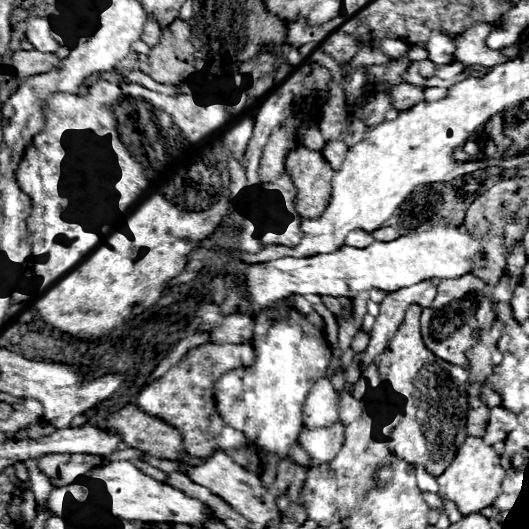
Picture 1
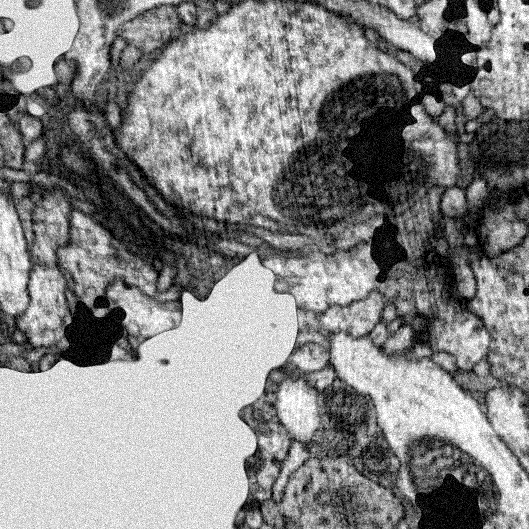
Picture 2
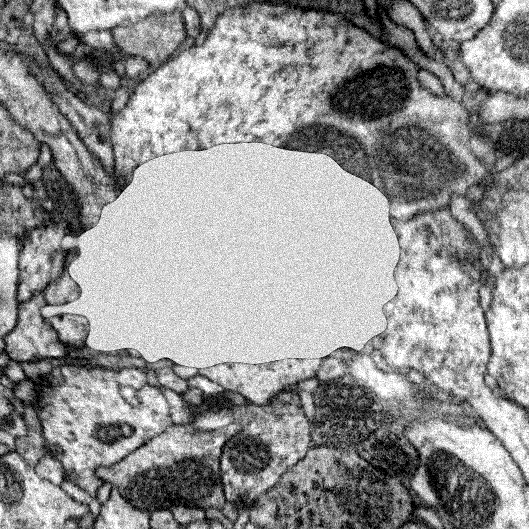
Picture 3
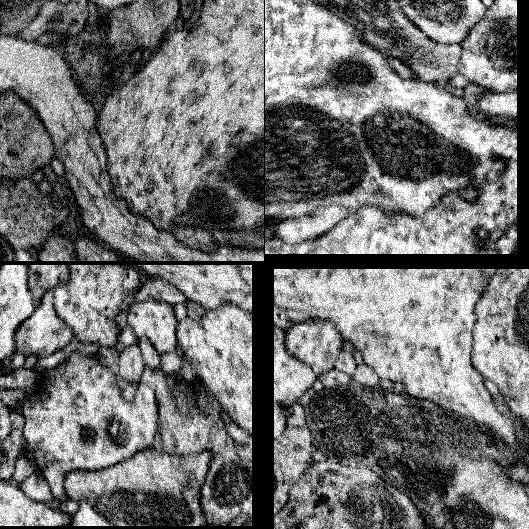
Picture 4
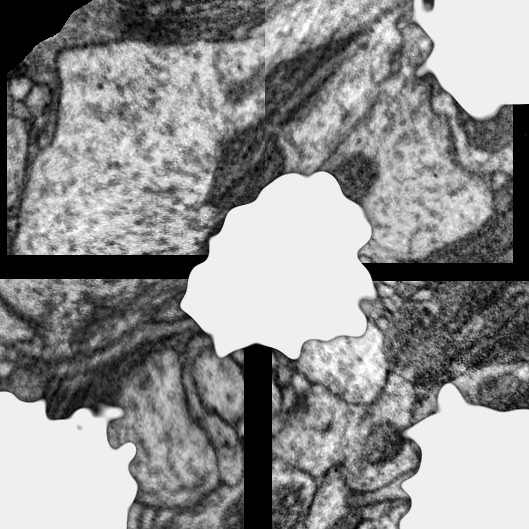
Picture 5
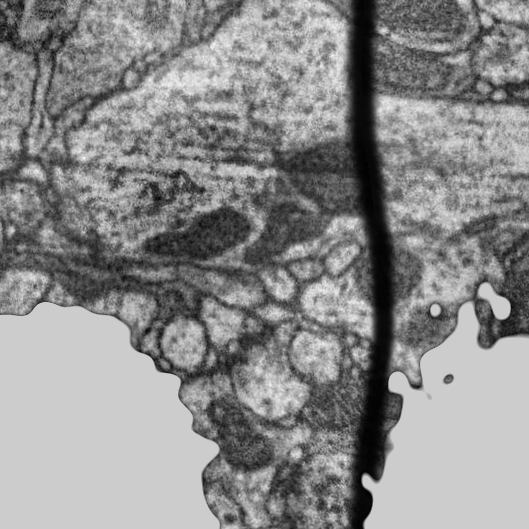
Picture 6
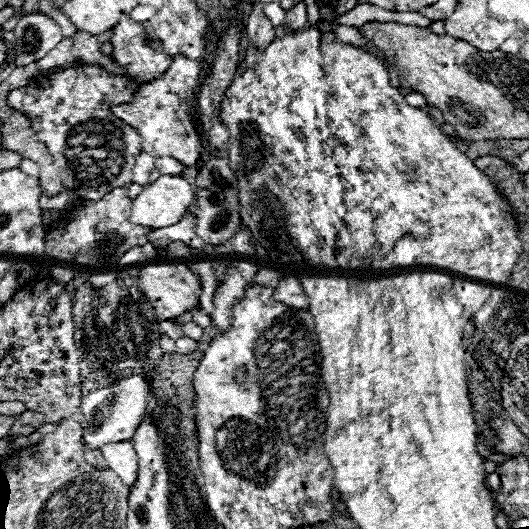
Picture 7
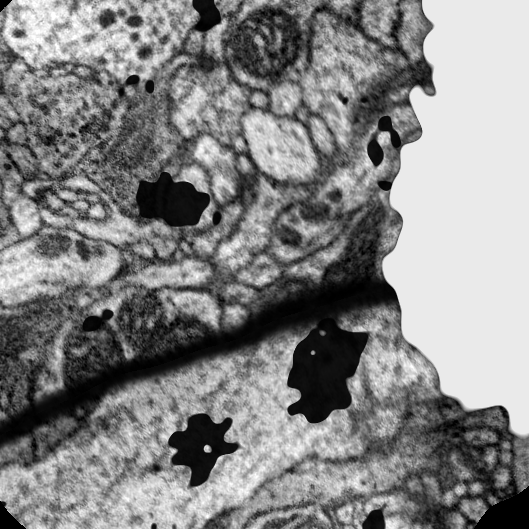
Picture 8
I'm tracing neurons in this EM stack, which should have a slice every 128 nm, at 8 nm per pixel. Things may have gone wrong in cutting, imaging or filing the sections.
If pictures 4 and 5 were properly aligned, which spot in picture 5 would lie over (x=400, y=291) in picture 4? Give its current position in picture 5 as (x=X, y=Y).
(x=357, y=194)

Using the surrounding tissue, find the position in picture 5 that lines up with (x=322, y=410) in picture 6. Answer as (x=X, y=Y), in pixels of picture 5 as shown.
(x=394, y=362)

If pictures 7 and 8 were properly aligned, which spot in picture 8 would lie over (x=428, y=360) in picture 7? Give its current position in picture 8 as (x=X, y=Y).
(x=249, y=438)

